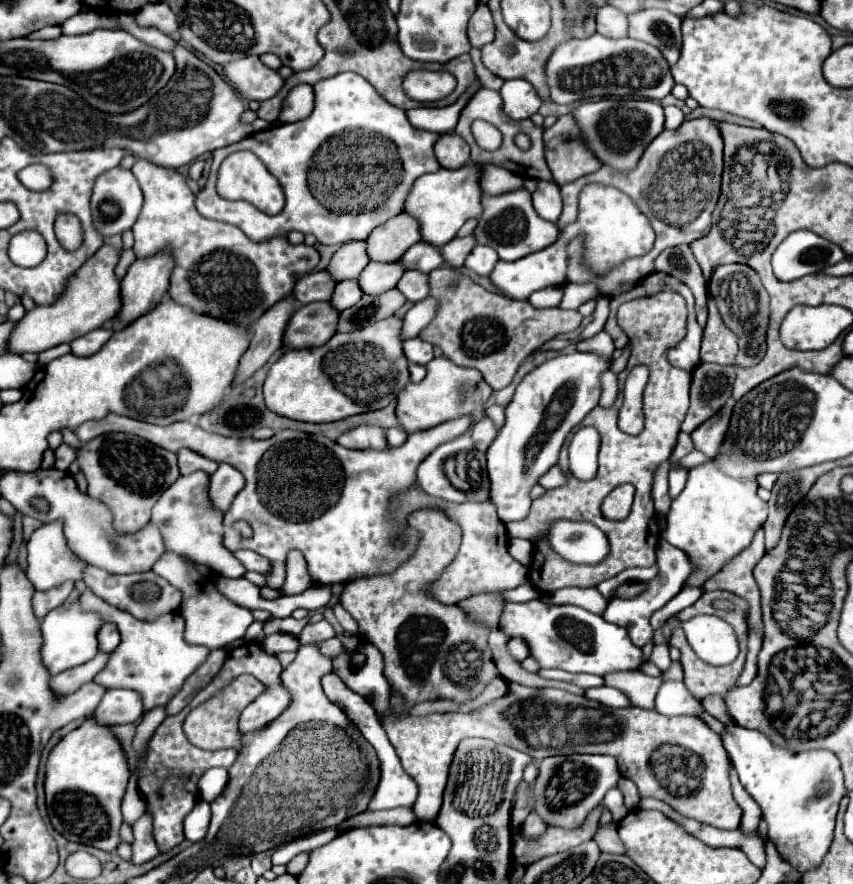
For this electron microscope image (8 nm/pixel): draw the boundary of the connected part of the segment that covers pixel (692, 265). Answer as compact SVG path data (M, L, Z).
M678 245L678 247L664 249L656 259L656 271L670 273L672 277L682 277L682 283L688 285L690 291L694 293L698 323L702 323L702 317L708 317L708 309L706 309L708 295L706 295L706 289L704 289L702 269L696 263L690 247Z

